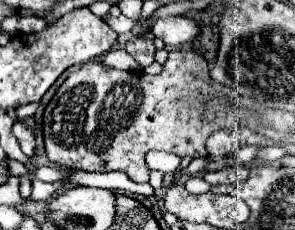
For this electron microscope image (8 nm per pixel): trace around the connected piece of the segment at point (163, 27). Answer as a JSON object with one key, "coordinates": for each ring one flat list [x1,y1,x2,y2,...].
{"coordinates":[[185,16,159,18,151,28,155,38,161,38,167,46,181,46,197,36,197,24]]}

